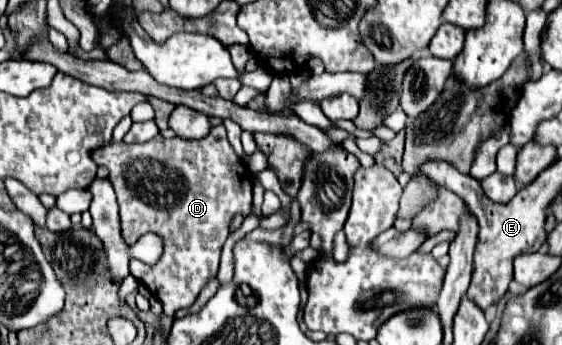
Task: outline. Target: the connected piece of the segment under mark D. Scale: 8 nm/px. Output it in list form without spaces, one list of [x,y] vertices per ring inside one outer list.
[[[223,124],[213,126],[211,134],[201,140],[185,140],[179,136],[165,140],[161,134],[157,134],[147,144],[111,142],[107,148],[95,150],[95,162],[109,170],[109,182],[117,194],[123,238],[127,244],[135,244],[147,232],[155,232],[163,238],[163,254],[157,264],[149,266],[141,260],[130,260],[129,268],[131,276],[145,284],[149,292],[161,300],[165,316],[173,318],[179,308],[189,308],[197,300],[199,292],[209,284],[209,280],[217,276],[221,248],[229,236],[231,220],[237,214],[251,214],[253,180],[249,170],[241,164],[239,156],[231,148]]]

